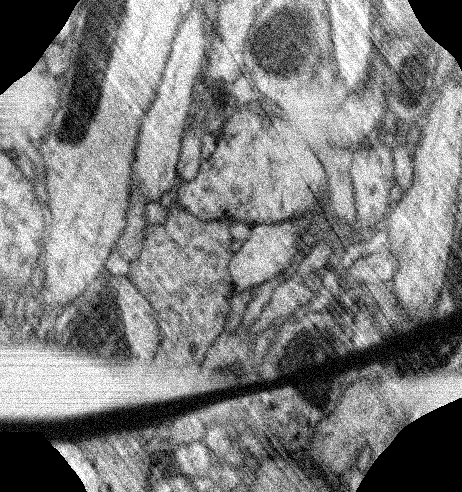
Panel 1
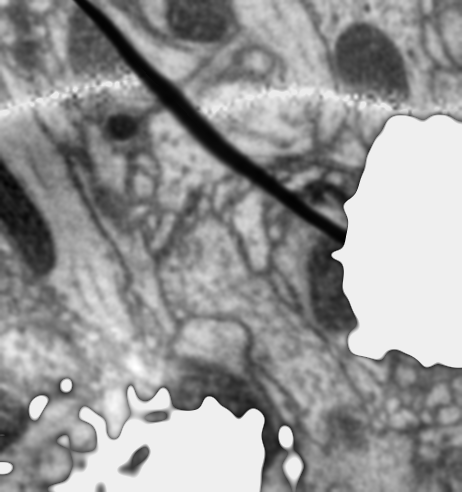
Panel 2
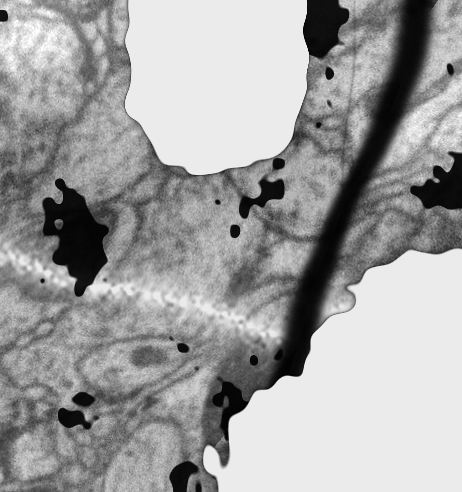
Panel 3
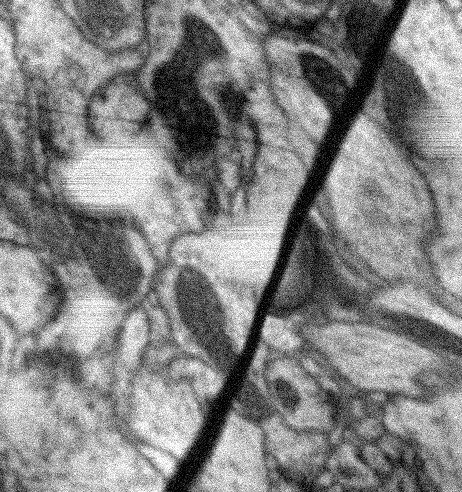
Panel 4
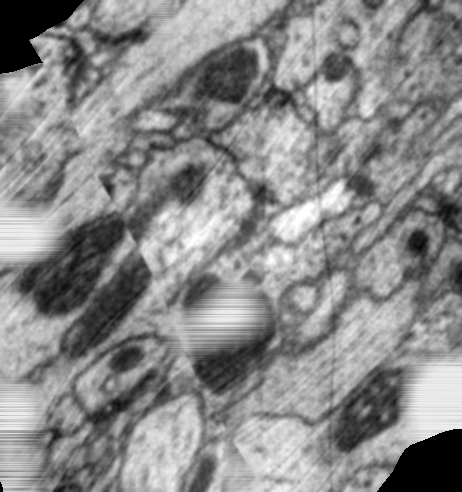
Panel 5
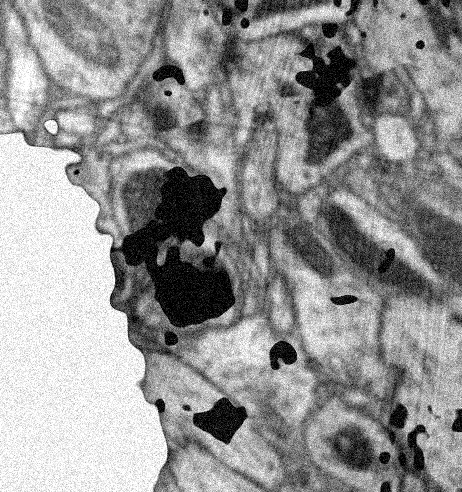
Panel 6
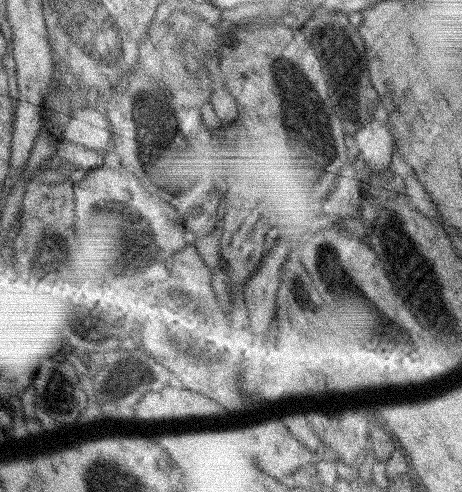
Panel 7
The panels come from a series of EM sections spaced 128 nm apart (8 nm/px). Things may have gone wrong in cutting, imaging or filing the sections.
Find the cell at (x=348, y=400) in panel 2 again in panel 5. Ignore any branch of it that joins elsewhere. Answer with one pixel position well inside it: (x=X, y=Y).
(x=190, y=200)

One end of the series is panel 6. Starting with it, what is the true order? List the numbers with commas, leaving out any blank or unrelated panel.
6, 7, 4, 5, 3, 1, 2

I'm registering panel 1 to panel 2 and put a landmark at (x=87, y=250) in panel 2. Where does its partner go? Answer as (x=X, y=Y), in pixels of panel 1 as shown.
(x=115, y=160)

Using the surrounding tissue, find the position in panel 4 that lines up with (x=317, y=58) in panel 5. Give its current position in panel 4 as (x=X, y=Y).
(x=88, y=111)

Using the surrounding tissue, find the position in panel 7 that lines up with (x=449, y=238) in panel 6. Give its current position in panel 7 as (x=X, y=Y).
(x=424, y=280)

